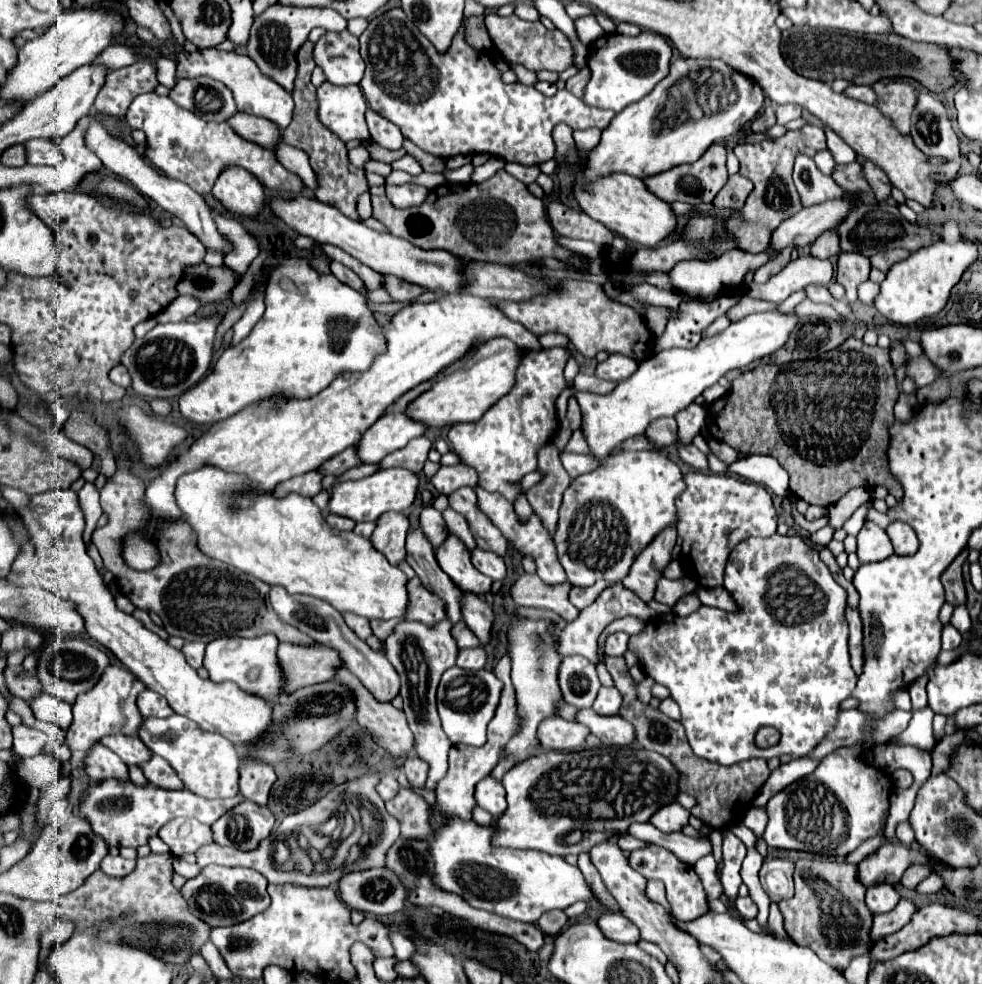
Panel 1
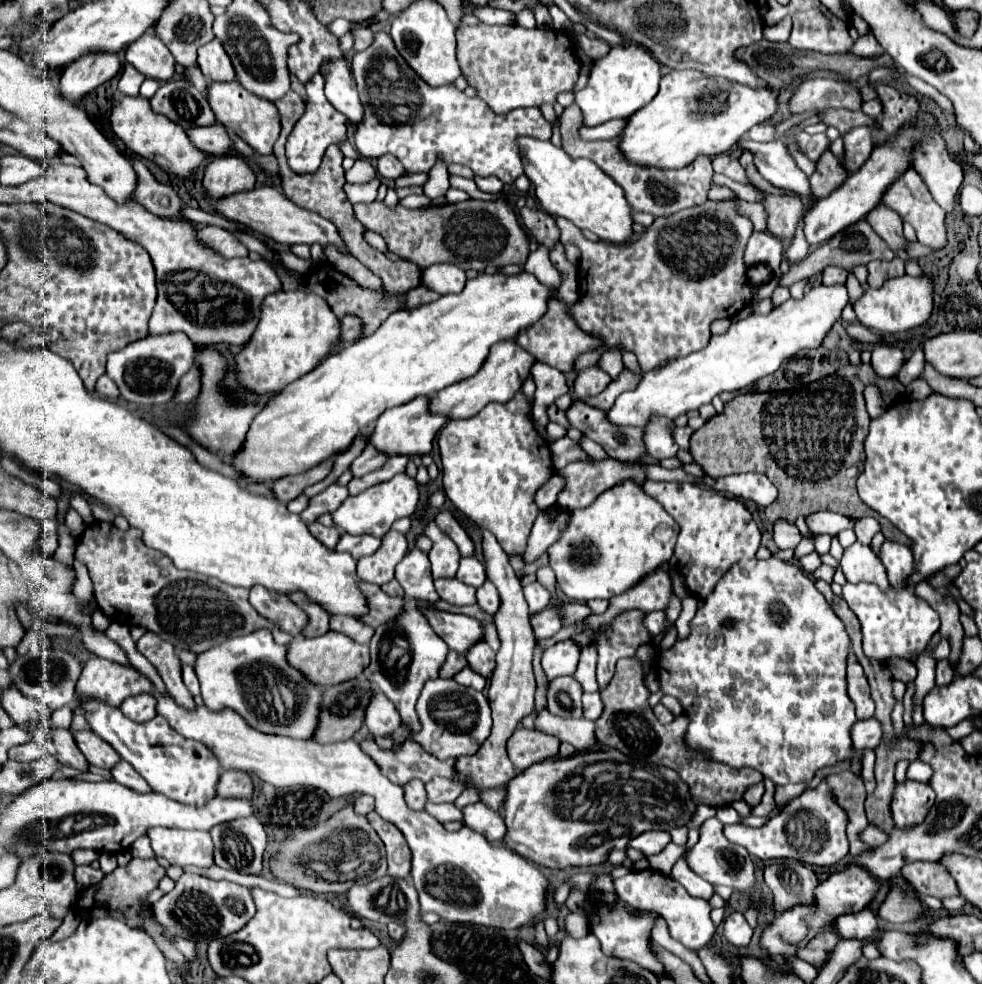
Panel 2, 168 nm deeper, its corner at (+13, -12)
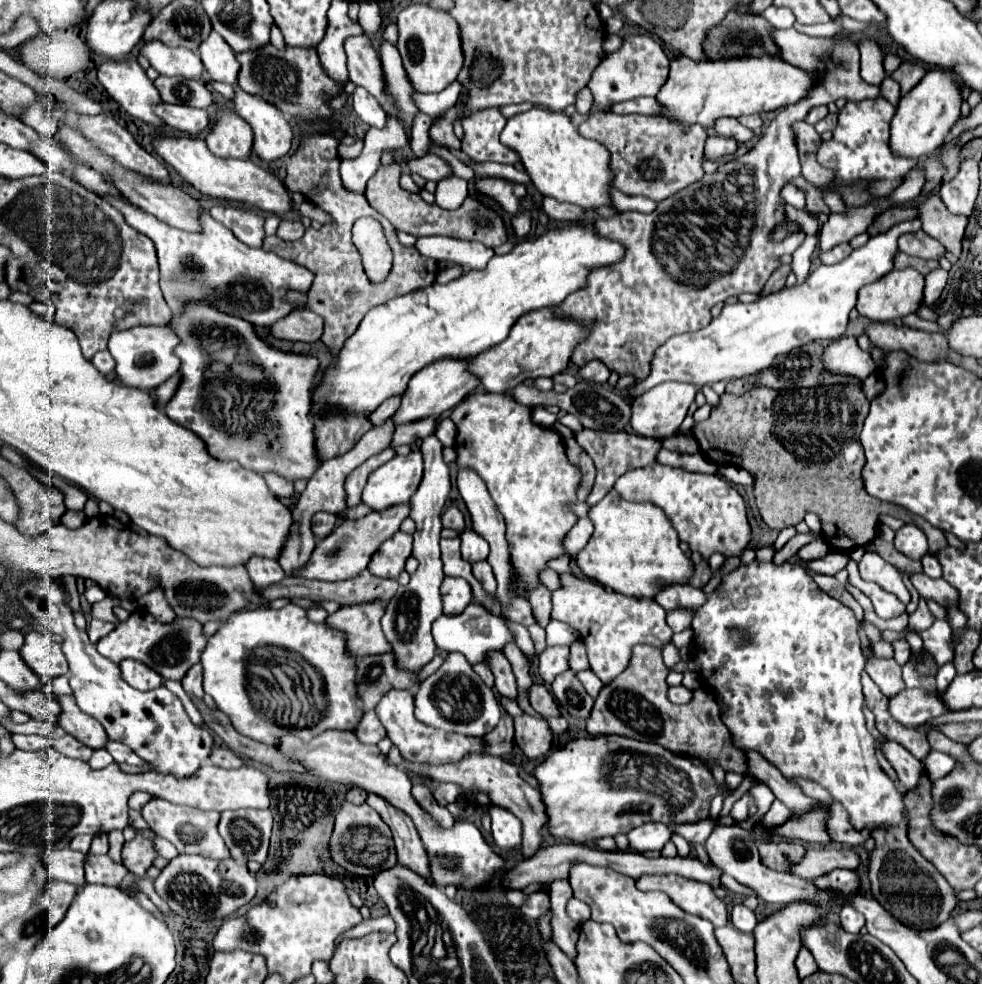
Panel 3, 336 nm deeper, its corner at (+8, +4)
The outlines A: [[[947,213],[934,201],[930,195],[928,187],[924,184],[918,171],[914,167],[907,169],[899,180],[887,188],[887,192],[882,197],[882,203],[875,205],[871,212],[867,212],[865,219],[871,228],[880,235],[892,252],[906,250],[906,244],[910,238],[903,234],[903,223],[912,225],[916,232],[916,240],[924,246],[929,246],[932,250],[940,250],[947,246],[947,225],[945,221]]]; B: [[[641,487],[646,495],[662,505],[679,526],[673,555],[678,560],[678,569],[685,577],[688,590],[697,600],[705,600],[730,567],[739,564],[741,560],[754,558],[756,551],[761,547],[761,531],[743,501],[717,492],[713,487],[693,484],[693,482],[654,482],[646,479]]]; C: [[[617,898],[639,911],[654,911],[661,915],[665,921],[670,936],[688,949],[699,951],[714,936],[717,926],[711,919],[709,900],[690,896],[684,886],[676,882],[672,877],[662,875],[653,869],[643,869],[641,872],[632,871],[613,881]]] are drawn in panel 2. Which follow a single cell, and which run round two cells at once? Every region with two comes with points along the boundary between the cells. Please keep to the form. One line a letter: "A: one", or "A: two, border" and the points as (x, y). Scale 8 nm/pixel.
A: two, border (882, 203), (895, 211), (903, 222)
B: one
C: one

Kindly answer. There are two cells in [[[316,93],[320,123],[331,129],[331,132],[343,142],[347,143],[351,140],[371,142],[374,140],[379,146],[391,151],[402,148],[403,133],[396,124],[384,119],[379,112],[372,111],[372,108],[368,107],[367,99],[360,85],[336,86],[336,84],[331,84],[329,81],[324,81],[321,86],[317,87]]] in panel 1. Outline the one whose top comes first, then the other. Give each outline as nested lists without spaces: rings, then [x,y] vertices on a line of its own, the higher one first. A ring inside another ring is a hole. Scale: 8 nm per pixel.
[[[324,81],[321,86],[317,87],[316,93],[319,104],[318,117],[324,127],[331,129],[331,132],[345,143],[351,140],[358,140],[359,142],[372,141],[365,120],[368,103],[360,85],[336,86],[336,84],[331,84],[329,81]]]
[[[371,107],[365,111],[365,120],[370,136],[376,144],[391,151],[402,148],[404,137],[396,124],[384,119],[379,112],[372,111]]]

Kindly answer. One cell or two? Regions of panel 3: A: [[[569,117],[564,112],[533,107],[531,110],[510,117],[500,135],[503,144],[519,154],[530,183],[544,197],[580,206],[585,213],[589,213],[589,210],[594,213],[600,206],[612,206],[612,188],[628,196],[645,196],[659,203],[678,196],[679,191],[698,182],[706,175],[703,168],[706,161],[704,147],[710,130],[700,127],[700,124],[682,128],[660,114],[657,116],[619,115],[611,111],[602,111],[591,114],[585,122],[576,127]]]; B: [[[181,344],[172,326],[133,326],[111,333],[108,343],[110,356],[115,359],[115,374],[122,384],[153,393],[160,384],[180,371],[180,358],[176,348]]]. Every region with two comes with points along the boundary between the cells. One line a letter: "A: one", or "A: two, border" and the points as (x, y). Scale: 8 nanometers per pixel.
A: two, border (578, 127), (580, 135), (598, 141), (608, 151), (614, 172), (613, 187)
B: one

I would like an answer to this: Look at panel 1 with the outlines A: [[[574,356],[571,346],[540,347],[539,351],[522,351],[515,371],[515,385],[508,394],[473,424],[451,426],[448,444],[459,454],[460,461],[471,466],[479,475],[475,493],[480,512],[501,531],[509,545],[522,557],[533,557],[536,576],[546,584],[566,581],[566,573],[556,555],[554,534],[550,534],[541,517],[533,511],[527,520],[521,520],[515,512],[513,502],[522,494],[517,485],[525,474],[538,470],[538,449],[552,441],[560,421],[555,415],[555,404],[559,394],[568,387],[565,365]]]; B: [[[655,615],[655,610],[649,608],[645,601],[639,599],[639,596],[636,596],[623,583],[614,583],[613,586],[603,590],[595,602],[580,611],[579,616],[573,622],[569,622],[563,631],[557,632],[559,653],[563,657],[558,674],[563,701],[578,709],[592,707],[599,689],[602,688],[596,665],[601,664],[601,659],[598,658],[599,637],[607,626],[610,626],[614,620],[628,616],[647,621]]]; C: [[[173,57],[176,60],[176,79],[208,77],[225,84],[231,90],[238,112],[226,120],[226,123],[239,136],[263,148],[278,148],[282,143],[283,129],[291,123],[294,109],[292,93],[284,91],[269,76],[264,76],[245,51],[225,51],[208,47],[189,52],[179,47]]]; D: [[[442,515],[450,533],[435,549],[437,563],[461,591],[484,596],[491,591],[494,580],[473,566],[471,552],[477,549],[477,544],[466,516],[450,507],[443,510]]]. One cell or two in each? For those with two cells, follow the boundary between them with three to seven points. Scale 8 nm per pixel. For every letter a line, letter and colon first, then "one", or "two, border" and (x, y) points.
A: two, border (478, 486), (497, 492), (512, 503)
B: two, border (563, 657), (580, 654), (584, 655), (595, 665)
C: two, border (238, 112), (244, 111), (266, 117), (282, 130)
D: two, border (450, 533), (454, 533), (471, 551)

